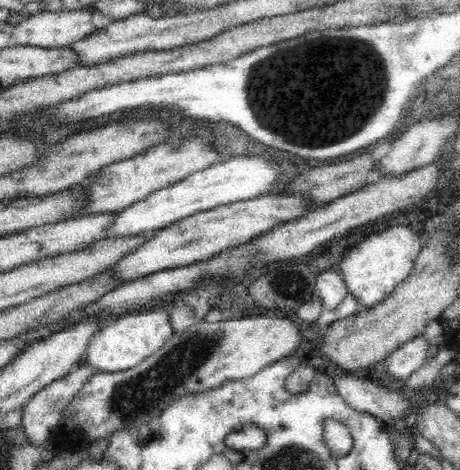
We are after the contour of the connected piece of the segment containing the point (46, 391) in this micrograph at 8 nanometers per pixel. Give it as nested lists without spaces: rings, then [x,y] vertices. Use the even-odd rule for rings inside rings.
[[[82,363],[66,376],[45,386],[22,407],[21,427],[30,445],[42,446],[54,435],[60,418],[57,413],[96,371],[94,367]]]

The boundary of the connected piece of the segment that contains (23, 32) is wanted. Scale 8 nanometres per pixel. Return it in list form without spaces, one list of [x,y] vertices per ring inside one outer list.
[[[86,7],[71,11],[62,10],[59,13],[53,13],[44,10],[41,13],[37,13],[34,16],[28,15],[27,20],[23,20],[17,26],[10,26],[8,30],[5,32],[9,33],[10,35],[10,45],[36,46],[38,48],[70,47],[74,43],[77,43],[79,40],[85,39],[87,36],[90,36],[92,33],[105,29],[106,25],[97,26],[95,23],[93,23],[92,18],[94,13],[95,11],[89,11]]]

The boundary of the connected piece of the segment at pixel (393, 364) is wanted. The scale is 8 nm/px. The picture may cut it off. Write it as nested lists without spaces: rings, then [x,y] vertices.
[[[423,336],[405,342],[386,360],[386,372],[395,380],[405,381],[425,361],[426,349],[429,344]]]

